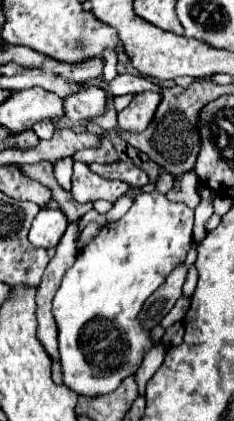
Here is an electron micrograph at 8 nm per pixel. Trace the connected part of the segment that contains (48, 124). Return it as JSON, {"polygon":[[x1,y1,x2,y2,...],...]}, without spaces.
{"polygon":[[40,120,32,126,32,130,38,134,40,140,48,140,52,138,52,132,54,132,54,122,52,120]]}

